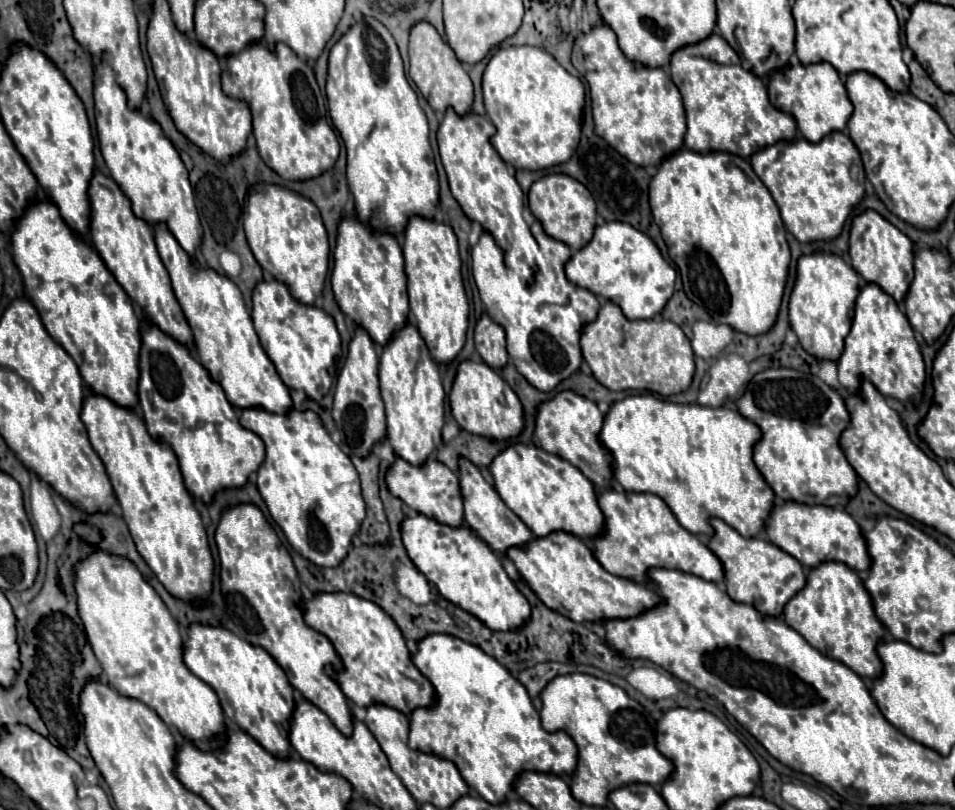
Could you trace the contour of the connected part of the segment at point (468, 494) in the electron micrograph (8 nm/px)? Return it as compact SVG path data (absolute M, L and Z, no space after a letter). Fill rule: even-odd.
M466 457L458 459L458 469L460 469L460 493L464 501L464 519L466 523L476 531L480 539L484 539L494 551L504 553L512 545L524 545L526 541L532 539L532 531L520 521L518 515L514 515L508 505L500 499L496 489L482 477L480 469L468 461Z

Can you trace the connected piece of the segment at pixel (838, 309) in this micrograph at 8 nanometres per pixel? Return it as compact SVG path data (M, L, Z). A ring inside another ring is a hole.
M810 253L800 255L796 263L796 281L788 301L788 315L800 345L818 359L840 357L844 337L852 325L854 301L860 289L860 275L838 255Z

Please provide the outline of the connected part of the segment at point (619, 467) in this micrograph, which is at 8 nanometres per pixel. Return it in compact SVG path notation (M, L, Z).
M646 393L646 395L632 395L632 397L626 397L621 401L616 401L610 405L610 411L606 413L606 425L602 425L602 431L600 431L600 443L602 447L606 447L606 451L612 455L612 477L618 485L622 485L626 491L636 491L636 493L654 493L658 495L670 509L672 513L676 515L678 523L688 529L690 533L694 535L712 535L712 527L708 525L708 519L710 517L720 517L722 521L726 521L732 529L736 529L740 535L744 537L754 537L758 535L758 531L764 527L764 521L766 517L770 515L770 509L774 505L774 491L768 487L768 483L764 481L764 477L760 475L760 471L756 469L754 461L752 461L752 447L754 443L760 439L760 429L744 419L738 411L730 411L726 407L704 407L704 405L698 405L698 403L690 403L690 405L682 405L682 403L672 403L666 399L659 399Z

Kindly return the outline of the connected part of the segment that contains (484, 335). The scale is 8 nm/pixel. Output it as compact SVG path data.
M486 313L478 319L476 329L474 329L474 343L476 351L494 369L500 369L508 361L506 353L506 341L504 341L504 329L494 323Z

